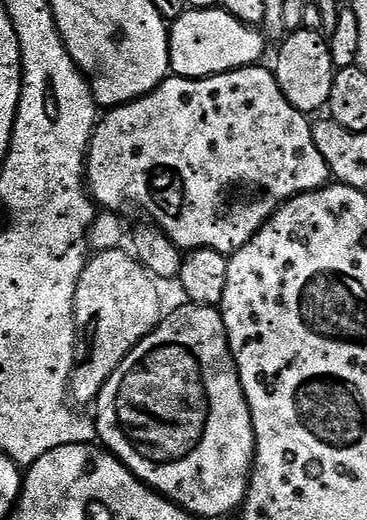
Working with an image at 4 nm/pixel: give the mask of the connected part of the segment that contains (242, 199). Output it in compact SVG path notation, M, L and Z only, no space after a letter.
M262 66L236 68L218 76L208 76L202 80L189 80L185 76L170 75L154 92L132 100L130 104L118 104L108 109L98 123L93 140L89 143L87 157L87 187L96 203L102 209L120 213L129 208L142 208L150 216L152 223L160 228L165 236L182 250L210 248L216 252L232 254L237 252L267 223L282 204L304 192L315 192L330 183L331 173L323 154L319 154L319 146L315 146L313 124L306 113L300 112L279 90L279 82L272 71Z

